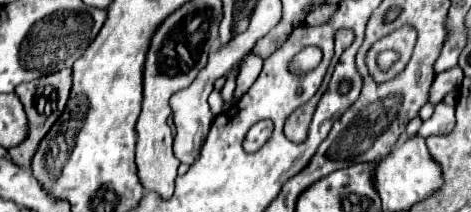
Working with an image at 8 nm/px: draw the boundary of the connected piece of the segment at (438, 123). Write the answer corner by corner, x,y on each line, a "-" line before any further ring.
437,103
435,105
435,113
431,115
431,119
423,121
419,135
421,137
429,137
429,135
445,135
455,127
455,109
445,105
445,103

